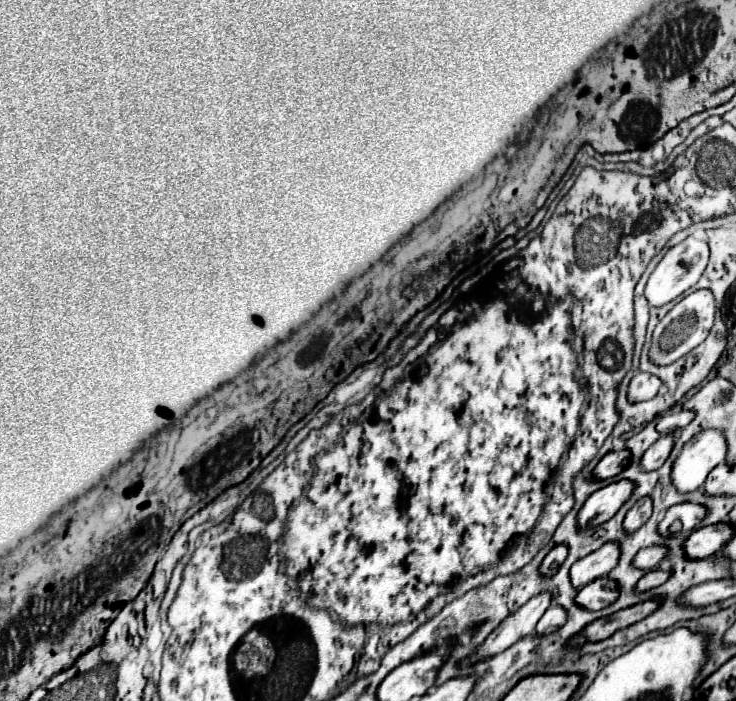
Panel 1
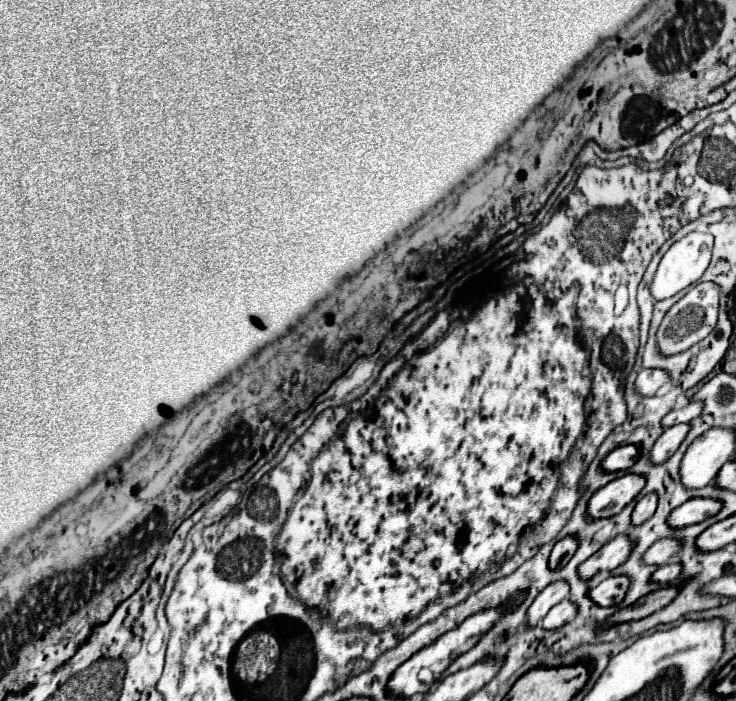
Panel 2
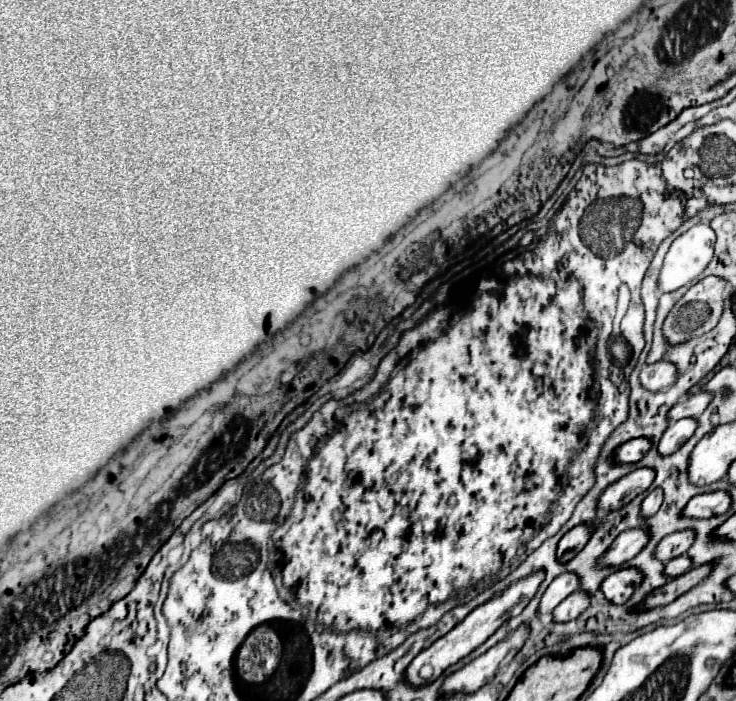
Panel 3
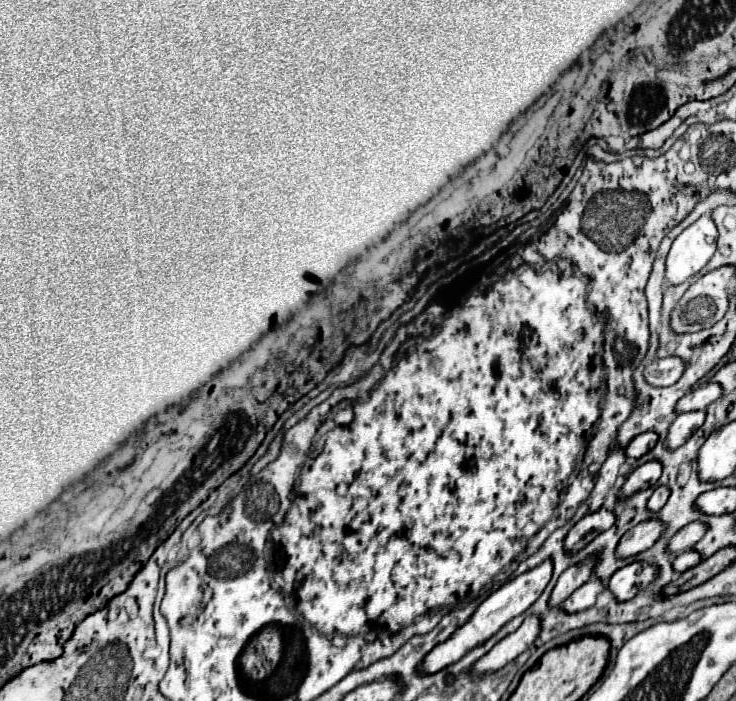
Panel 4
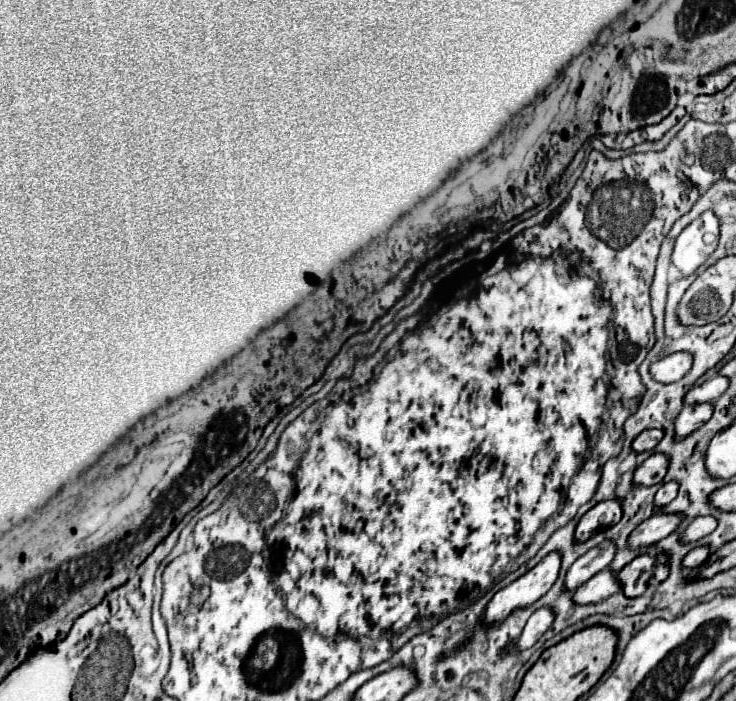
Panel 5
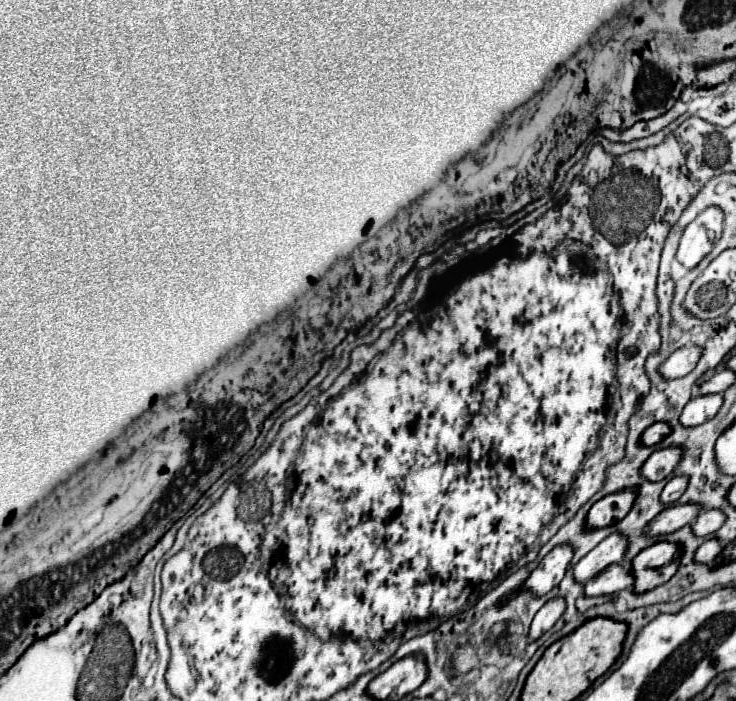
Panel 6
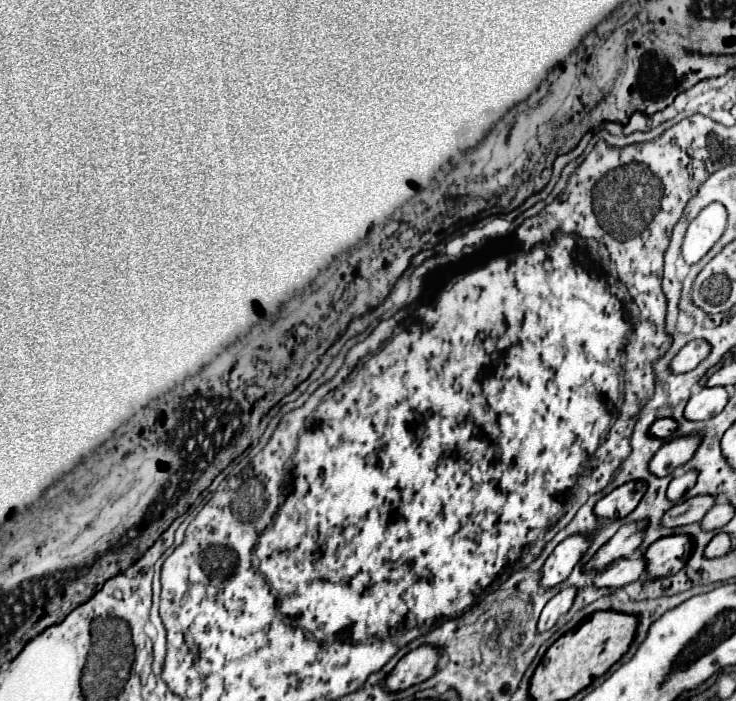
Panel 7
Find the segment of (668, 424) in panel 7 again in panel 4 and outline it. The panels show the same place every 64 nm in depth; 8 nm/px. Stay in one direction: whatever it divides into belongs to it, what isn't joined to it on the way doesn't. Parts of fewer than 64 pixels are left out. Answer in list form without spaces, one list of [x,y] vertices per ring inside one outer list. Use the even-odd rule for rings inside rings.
[[[644,432],[640,436],[636,436],[628,448],[626,448],[626,456],[632,456],[632,458],[640,458],[642,454],[646,454],[648,450],[652,450],[658,442],[658,434],[656,432]]]

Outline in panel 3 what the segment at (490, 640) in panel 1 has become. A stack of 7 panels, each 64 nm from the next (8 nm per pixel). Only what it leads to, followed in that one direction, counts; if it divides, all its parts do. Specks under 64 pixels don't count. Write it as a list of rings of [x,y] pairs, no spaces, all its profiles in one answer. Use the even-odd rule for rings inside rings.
[[[564,572],[560,574],[544,592],[538,614],[548,614],[552,612],[566,596],[570,596],[574,590],[580,588],[580,578],[574,572]]]

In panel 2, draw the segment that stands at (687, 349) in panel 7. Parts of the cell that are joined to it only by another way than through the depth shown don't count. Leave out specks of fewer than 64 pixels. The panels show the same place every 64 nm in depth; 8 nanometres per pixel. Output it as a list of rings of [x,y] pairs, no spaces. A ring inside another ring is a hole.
[[[642,368],[636,378],[636,390],[644,396],[654,396],[656,390],[670,382],[670,376],[662,368]]]

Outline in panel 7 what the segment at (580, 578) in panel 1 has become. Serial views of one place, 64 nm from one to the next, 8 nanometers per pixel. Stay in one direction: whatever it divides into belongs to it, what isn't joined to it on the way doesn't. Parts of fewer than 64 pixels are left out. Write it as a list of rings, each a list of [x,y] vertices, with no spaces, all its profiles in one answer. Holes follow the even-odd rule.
[[[700,494],[694,498],[688,498],[676,506],[672,506],[664,518],[662,524],[664,526],[682,526],[682,524],[692,524],[692,522],[700,522],[704,518],[704,514],[716,504],[716,496],[712,494]]]

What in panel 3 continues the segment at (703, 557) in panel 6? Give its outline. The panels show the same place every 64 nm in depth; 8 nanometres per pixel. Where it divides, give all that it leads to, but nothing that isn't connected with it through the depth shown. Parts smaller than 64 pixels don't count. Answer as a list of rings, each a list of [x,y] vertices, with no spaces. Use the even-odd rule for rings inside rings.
[[[682,554],[682,556],[678,556],[678,558],[672,558],[670,562],[666,562],[666,568],[664,568],[664,572],[666,572],[666,576],[670,576],[670,578],[676,578],[676,576],[684,574],[686,570],[690,570],[690,566],[692,566],[692,560],[690,560],[690,556],[688,556],[688,554]]]

